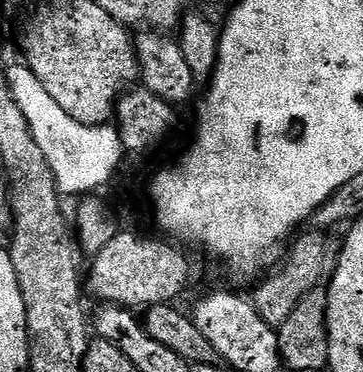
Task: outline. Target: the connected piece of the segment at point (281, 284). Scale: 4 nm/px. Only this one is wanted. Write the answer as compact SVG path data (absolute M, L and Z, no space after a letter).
M325 231L308 232L309 233L302 232L300 236L292 242L291 248L287 253L287 260L284 262L284 265L286 264L285 269L278 268L276 271L270 272L268 276L260 282L262 285L257 289L255 304L265 321L271 326L280 327L284 325L286 319L295 311L295 307L299 307L301 300L304 299L312 289L318 288L318 286L326 280L327 274L334 264L335 245L333 249L332 243L329 242L330 234Z

